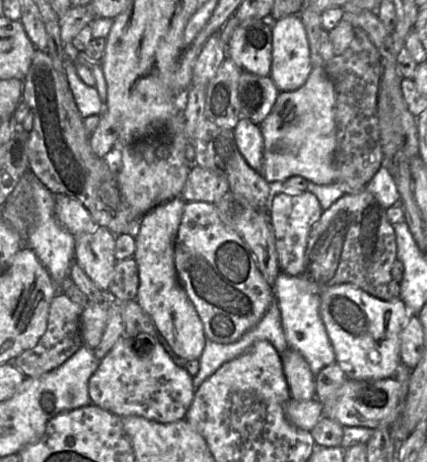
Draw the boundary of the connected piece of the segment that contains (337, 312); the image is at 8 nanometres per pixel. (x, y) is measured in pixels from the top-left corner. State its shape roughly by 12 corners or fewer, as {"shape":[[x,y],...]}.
{"shape":[[353,284],[320,294],[347,378],[395,376],[410,315]]}

